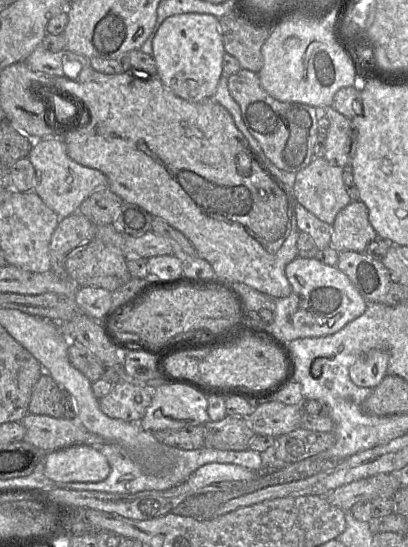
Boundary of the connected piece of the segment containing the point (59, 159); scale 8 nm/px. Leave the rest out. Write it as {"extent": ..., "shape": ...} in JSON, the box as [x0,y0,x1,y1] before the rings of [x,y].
{"extent":[28,137,108,218],"shape":[[[57,137],[35,140],[28,159],[35,169],[33,191],[60,218],[78,212],[81,203],[94,191],[108,187],[108,179],[104,173],[72,160],[64,142]]]}

